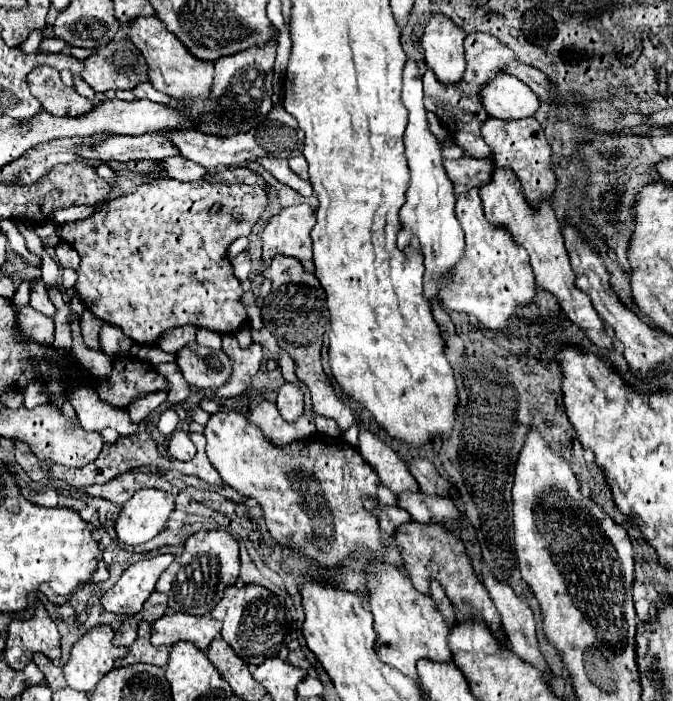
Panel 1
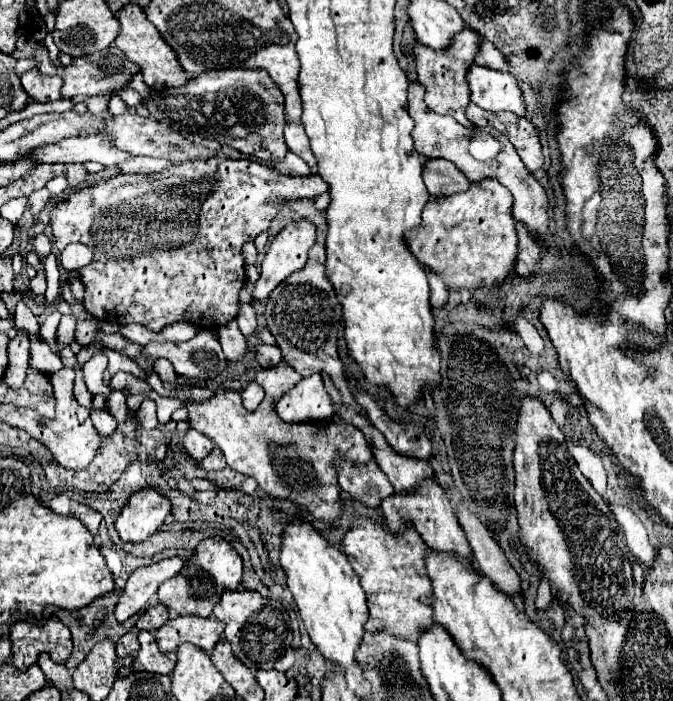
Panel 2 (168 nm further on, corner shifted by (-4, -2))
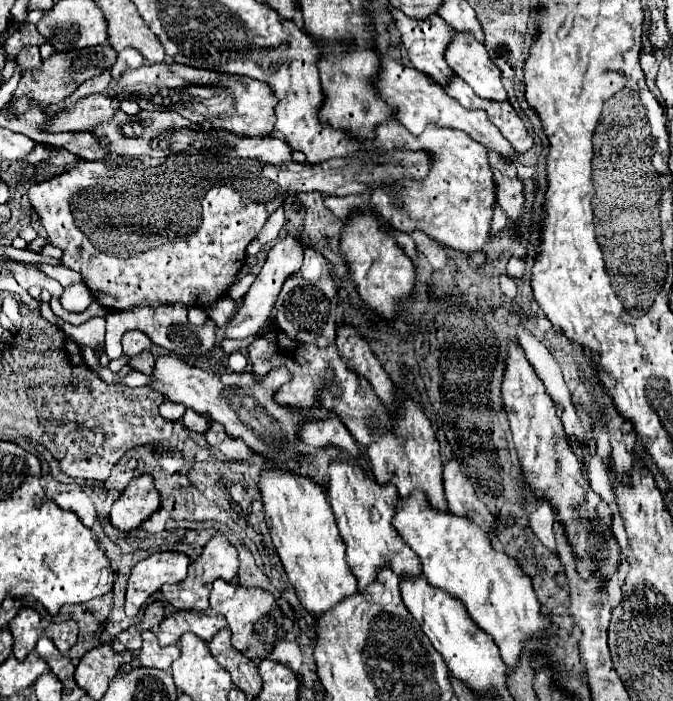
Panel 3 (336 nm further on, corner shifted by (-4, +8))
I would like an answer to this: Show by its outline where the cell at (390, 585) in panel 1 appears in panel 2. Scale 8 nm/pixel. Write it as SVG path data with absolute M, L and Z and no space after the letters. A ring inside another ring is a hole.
M362 516L344 534L342 550L348 556L354 572L360 576L360 586L366 592L368 614L370 614L368 618L370 620L364 624L364 630L376 632L380 628L388 628L392 634L396 634L400 638L416 640L422 630L432 626L432 622L434 622L432 620L432 606L428 604L428 600L432 596L432 584L430 584L430 578L426 574L426 566L424 566L426 544L424 544L424 540L418 536L418 532L414 528L406 528L404 532L390 532L378 520Z

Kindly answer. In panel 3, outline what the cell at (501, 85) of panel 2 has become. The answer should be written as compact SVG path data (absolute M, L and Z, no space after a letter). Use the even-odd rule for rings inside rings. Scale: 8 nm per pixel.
M456 32L446 48L446 62L480 98L496 102L508 100L500 68L488 56L484 44L476 42L470 34Z

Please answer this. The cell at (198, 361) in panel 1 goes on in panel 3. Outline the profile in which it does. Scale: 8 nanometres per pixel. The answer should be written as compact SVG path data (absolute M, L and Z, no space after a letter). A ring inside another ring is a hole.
M138 306L138 310L128 312L108 312L106 324L120 326L120 330L142 330L156 346L170 350L176 356L202 356L216 346L216 324L206 322L206 326L194 326L186 318L186 306L158 306L158 310L150 310L148 306Z

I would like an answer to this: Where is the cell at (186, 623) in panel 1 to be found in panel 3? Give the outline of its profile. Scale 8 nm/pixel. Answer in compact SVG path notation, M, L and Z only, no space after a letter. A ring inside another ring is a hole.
M178 610L168 614L160 622L160 630L156 630L156 636L160 646L176 644L184 632L192 632L204 642L210 642L210 638L222 628L226 628L226 618L222 614L216 614L212 610L204 610L204 612Z

